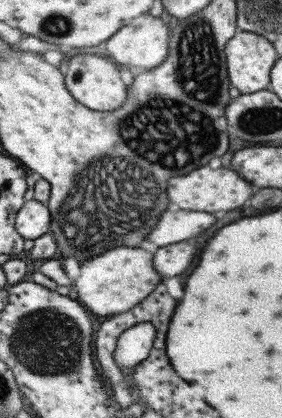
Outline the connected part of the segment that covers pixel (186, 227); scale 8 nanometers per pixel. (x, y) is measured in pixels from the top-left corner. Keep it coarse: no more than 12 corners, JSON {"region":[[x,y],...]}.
{"region":[[166,211],[150,237],[164,247],[194,239],[218,219],[204,211]]}

